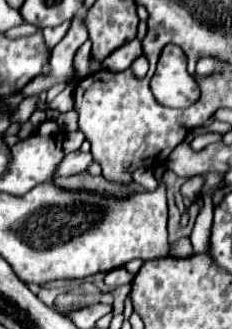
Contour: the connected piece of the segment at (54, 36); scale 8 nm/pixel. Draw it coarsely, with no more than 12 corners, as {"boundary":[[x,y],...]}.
{"boundary":[[70,21],[46,27],[44,39],[54,47],[68,33]]}

